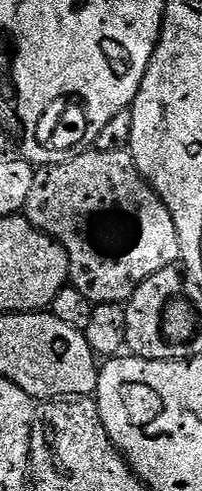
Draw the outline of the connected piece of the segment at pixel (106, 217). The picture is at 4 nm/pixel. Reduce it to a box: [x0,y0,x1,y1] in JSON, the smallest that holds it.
[23,149,180,304]

